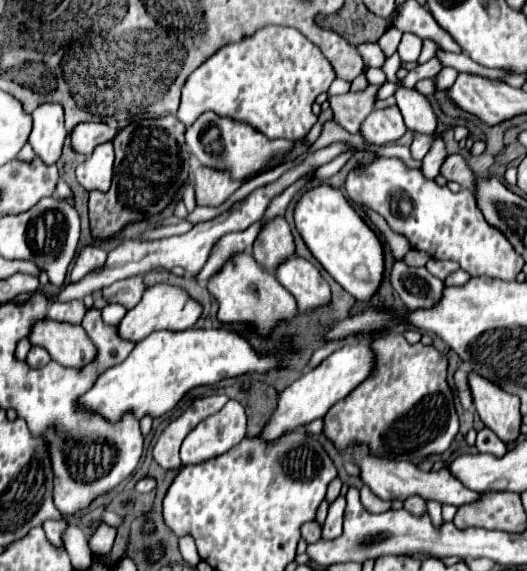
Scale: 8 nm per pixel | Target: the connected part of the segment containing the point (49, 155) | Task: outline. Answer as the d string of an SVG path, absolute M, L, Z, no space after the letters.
M41 103L33 111L33 131L29 143L37 157L47 165L53 165L67 139L67 129L63 125L63 107L59 103Z

